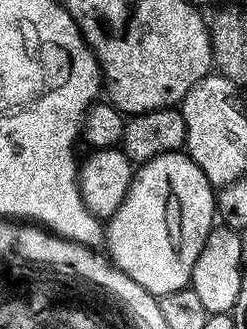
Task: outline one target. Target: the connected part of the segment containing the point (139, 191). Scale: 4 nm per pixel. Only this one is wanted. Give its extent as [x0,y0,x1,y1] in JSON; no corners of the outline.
[105,150,217,297]

